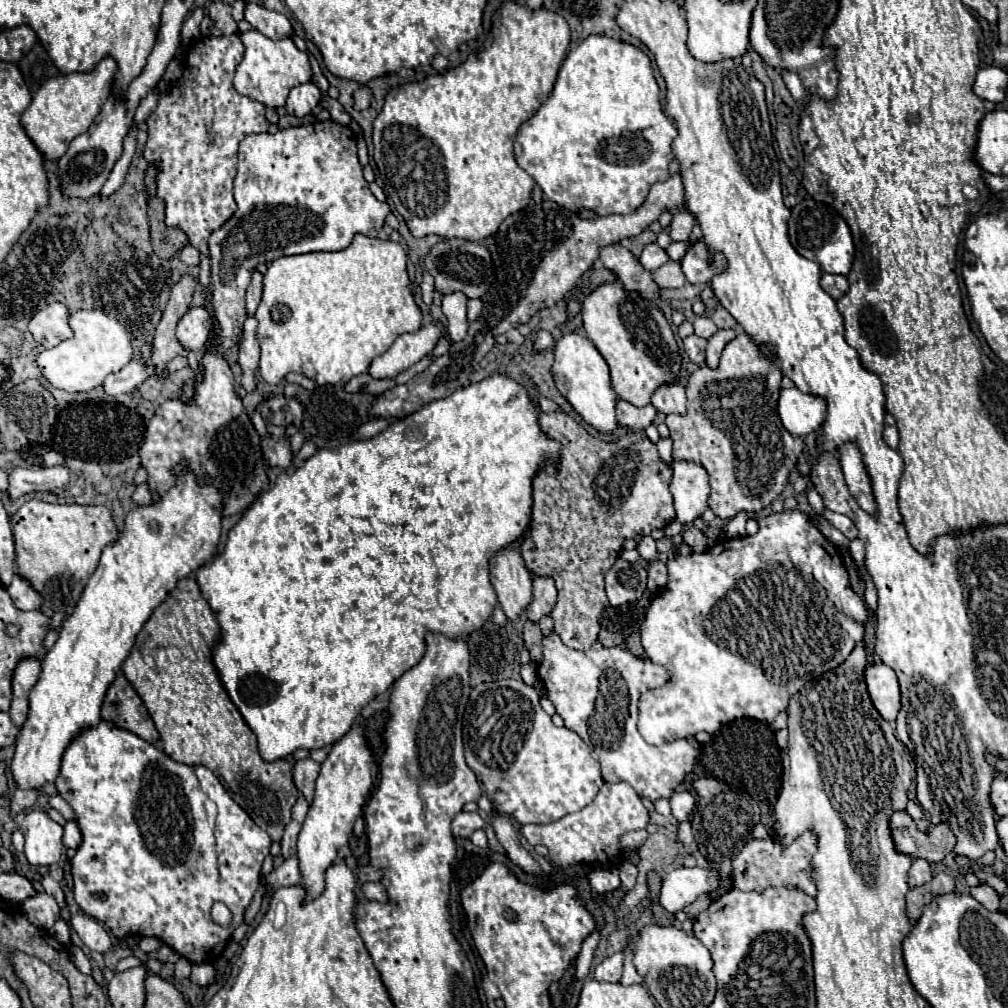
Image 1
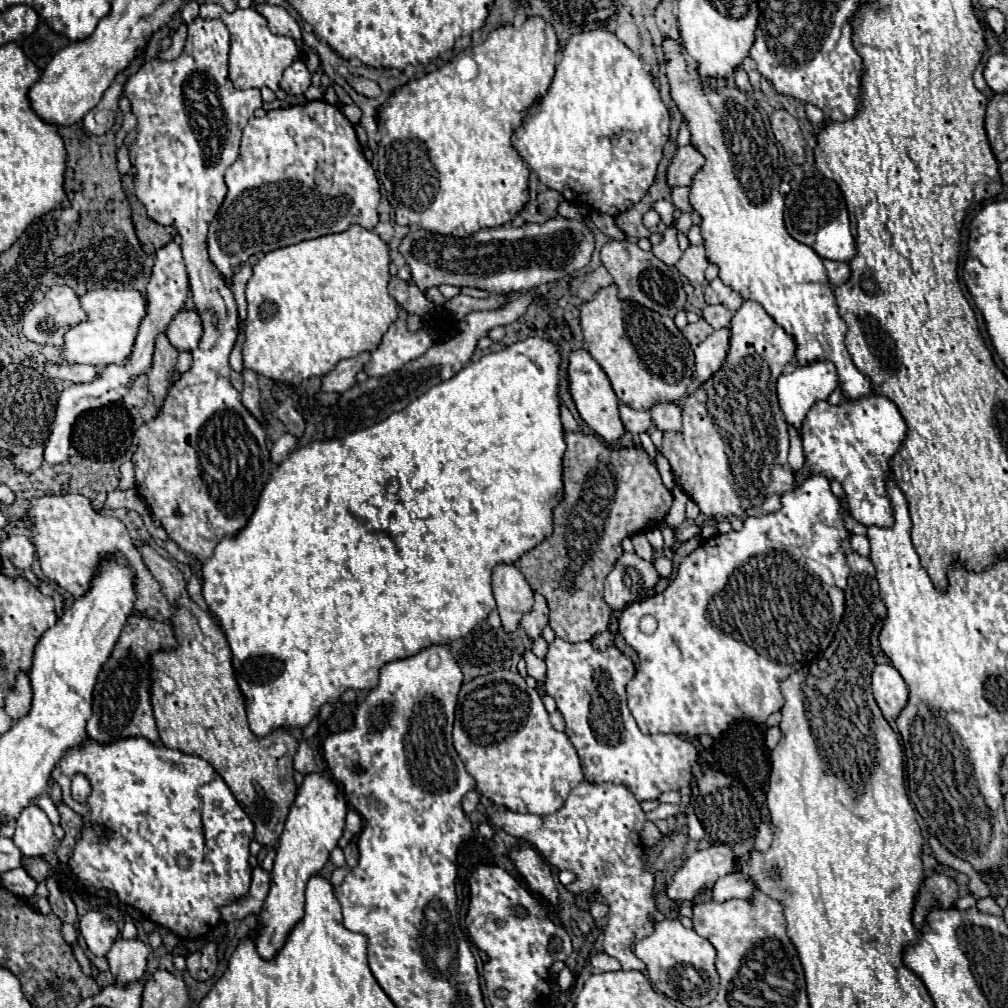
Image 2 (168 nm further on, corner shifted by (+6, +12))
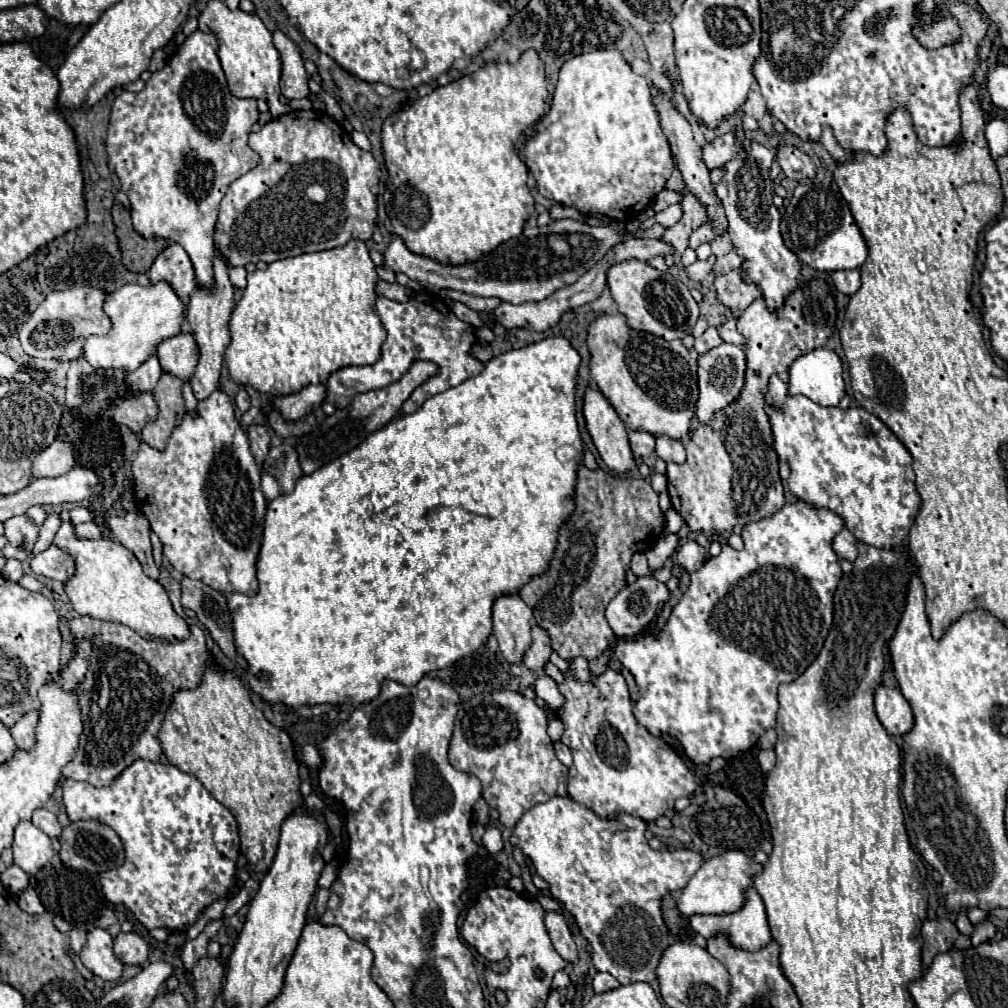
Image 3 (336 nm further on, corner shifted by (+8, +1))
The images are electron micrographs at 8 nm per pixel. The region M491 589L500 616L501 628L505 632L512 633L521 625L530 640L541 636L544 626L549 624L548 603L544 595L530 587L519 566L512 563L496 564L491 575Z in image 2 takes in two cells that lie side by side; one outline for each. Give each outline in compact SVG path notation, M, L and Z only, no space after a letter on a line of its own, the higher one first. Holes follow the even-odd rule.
M498 563L491 575L491 589L501 620L501 628L512 633L520 626L524 613L534 605L534 590L519 566Z
M534 591L533 595L534 605L530 608L530 611L524 613L520 623L530 640L534 640L536 637L541 636L544 626L549 624L549 607L546 597L538 593L538 591Z

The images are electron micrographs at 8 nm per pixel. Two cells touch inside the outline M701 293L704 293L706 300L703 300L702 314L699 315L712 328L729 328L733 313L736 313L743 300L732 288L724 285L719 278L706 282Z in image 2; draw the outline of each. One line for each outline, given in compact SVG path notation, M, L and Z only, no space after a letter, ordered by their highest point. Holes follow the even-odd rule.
M719 278L706 282L701 293L704 293L704 297L706 297L706 300L703 300L704 304L724 305L732 314L736 313L743 305L742 297L734 292L732 288L724 285Z
M703 305L702 314L699 315L701 319L704 319L712 328L729 328L730 320L733 316L724 305Z

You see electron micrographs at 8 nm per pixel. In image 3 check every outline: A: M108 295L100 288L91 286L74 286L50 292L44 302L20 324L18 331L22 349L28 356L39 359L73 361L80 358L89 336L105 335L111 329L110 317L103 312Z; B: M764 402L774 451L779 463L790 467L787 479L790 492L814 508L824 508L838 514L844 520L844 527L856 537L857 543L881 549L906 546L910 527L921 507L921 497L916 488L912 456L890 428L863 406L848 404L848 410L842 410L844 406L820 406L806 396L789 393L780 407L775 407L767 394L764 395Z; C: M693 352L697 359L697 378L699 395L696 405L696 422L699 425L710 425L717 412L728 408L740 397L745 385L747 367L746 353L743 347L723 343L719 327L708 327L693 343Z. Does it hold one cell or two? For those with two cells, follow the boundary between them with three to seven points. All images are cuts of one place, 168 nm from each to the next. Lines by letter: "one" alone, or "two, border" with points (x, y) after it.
A: one
B: one
C: two, border (723, 343), (709, 350), (696, 355)

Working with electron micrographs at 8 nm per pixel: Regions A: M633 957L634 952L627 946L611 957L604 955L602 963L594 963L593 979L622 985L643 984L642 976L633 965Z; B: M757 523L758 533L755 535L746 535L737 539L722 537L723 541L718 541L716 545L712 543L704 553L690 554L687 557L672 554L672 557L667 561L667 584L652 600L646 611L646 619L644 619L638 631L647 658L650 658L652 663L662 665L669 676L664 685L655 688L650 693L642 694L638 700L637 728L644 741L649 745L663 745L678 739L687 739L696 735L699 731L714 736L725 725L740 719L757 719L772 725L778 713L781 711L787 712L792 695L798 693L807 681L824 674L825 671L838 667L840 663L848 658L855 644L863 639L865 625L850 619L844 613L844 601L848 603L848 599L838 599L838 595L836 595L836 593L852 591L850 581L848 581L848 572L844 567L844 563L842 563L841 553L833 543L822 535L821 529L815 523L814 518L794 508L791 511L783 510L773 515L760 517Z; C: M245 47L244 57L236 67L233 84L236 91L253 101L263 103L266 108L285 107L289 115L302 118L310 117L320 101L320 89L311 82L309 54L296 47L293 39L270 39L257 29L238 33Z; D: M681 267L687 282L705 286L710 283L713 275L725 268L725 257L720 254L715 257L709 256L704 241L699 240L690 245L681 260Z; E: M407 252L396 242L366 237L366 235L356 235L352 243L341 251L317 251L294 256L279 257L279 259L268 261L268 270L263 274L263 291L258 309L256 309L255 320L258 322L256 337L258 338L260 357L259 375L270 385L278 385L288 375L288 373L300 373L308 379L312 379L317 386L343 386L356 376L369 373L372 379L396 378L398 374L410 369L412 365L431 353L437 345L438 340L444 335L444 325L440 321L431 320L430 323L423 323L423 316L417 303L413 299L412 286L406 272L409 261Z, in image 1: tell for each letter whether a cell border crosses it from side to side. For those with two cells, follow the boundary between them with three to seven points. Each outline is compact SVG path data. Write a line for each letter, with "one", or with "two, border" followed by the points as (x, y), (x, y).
A: two, border (622, 952), (622, 972), (619, 981)
B: one
C: two, border (310, 82), (305, 81), (296, 84), (288, 92), (284, 103), (285, 106)
D: one
E: two, border (422, 326), (413, 332), (400, 334), (385, 351), (369, 363), (367, 372)

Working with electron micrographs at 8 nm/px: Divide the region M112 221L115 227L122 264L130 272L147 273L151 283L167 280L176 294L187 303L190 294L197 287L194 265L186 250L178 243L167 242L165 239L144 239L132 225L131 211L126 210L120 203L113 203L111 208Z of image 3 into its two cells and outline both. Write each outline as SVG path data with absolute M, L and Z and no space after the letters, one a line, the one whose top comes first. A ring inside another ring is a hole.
M113 203L112 221L115 227L122 264L130 272L148 273L158 254L165 250L165 239L144 239L132 225L131 211L120 203Z
M168 242L165 250L158 254L147 273L151 283L167 280L176 294L187 303L197 287L194 265L186 250L178 243Z

